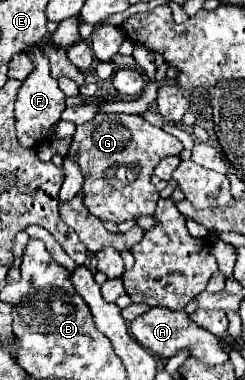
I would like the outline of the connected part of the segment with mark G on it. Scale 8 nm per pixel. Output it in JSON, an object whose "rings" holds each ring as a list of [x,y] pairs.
{"rings":[[[105,113],[91,119],[87,125],[79,125],[73,137],[73,143],[69,147],[69,157],[81,165],[81,173],[85,177],[83,193],[85,193],[85,205],[87,209],[99,217],[101,221],[113,221],[123,223],[129,219],[137,219],[141,215],[153,215],[155,205],[159,201],[159,193],[155,185],[151,183],[153,169],[159,165],[163,157],[179,155],[183,151],[183,145],[173,135],[165,133],[159,127],[149,125],[139,115],[123,115],[123,113]]]}

